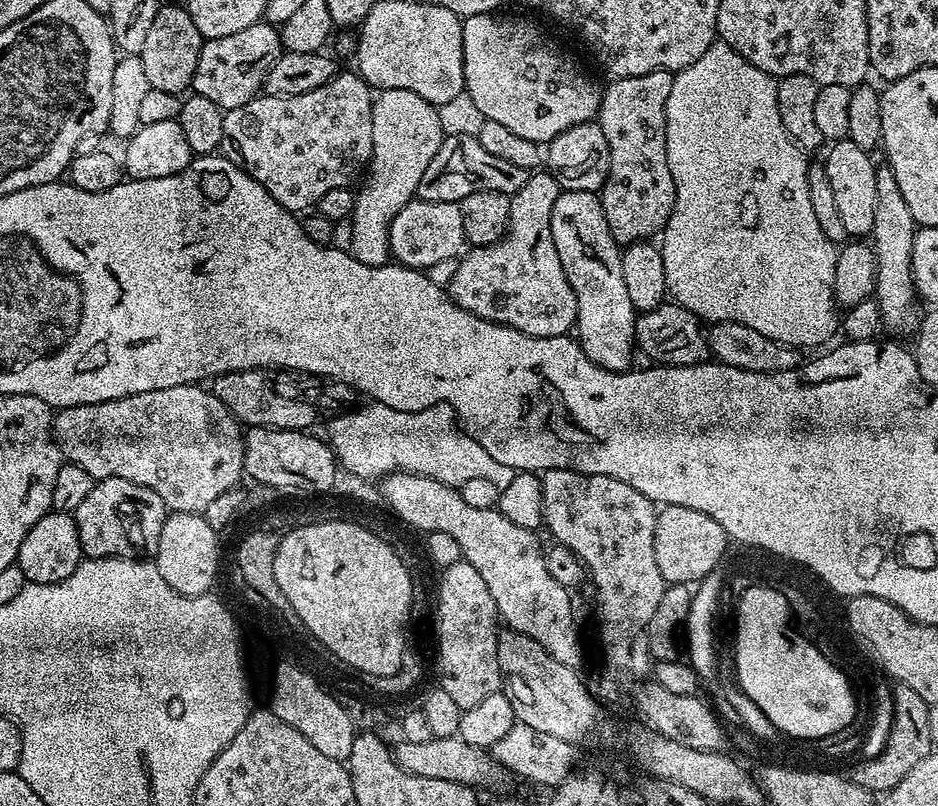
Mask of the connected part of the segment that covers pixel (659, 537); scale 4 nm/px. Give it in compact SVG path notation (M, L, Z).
M663 505L656 513L654 526L654 558L658 558L658 570L662 570L665 585L695 585L725 559L729 537L702 510L690 510L690 506Z

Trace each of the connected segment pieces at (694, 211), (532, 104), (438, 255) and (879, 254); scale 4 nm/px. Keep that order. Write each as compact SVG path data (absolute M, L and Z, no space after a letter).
M713 42L706 50L706 54L698 58L698 62L686 66L681 72L673 75L666 102L666 158L670 162L670 174L674 178L676 191L674 210L666 222L662 239L658 244L662 262L666 266L668 296L704 322L715 320L742 322L750 326L750 330L758 330L758 334L766 334L766 338L774 338L778 342L801 350L816 347L819 349L827 345L829 343L827 340L838 332L838 305L834 294L834 270L838 248L830 242L830 238L826 238L826 234L822 234L822 226L818 226L818 217L810 207L808 185L810 160L804 149L788 137L786 130L782 130L782 117L778 114L778 90L773 76L758 70L758 66L746 62L746 58L742 58L742 54L738 54L730 46L722 42Z
M512 14L463 17L464 87L485 120L499 122L513 134L544 146L562 130L592 120L599 113L602 92L558 49L551 48L530 21L508 15Z
M413 198L406 206L402 206L402 210L398 210L398 214L394 214L388 237L391 259L408 268L426 270L434 266L434 262L442 262L445 258L456 260L466 248L460 205Z
M877 167L874 183L878 190L878 199L874 205L874 226L870 233L870 247L876 256L874 298L882 310L885 329L896 338L911 337L920 327L922 319L921 309L916 309L918 297L912 273L912 251L918 226L914 222L914 214L910 214L910 206L906 206L906 198L902 198L902 190L898 190L894 174L888 167Z

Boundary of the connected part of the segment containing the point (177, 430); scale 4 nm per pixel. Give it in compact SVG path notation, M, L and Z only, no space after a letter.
M199 383L166 386L166 390L150 390L146 394L134 394L110 402L61 408L55 413L52 422L52 435L60 449L61 457L69 464L82 466L82 470L86 470L86 474L90 474L93 481L105 480L106 478L126 478L126 482L138 482L138 486L146 486L150 490L154 490L158 494L158 498L162 498L162 502L167 506L169 513L198 512L203 514L206 506L210 506L210 502L214 502L214 498L218 498L218 494L226 494L226 490L237 487L241 483L239 481L240 476L242 480L245 475L242 425L235 416L230 414L230 410L226 410L226 406L222 406L222 402L218 402L214 393Z

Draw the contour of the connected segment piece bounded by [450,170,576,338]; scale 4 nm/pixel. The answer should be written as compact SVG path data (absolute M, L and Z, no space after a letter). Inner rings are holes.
M533 171L526 186L511 197L504 235L493 244L473 247L459 257L450 295L462 310L483 320L495 320L522 334L554 338L567 336L575 329L576 299L550 235L550 210L554 210L562 189L559 179L551 171L544 171Z

